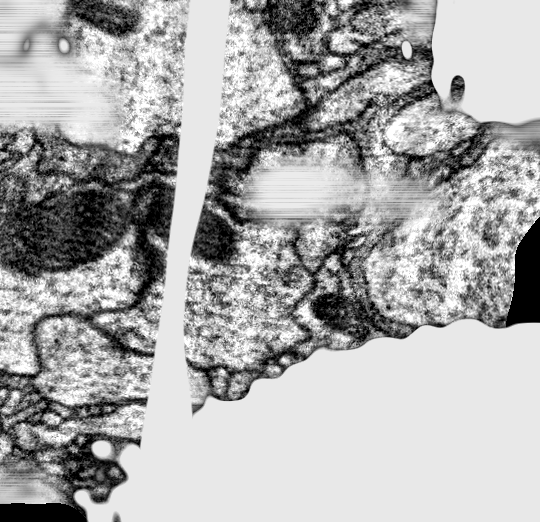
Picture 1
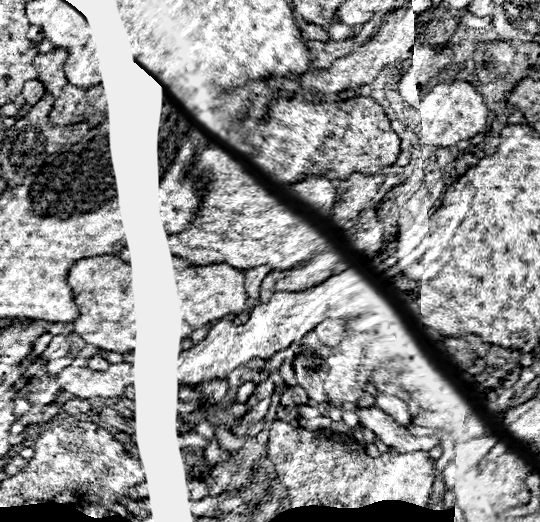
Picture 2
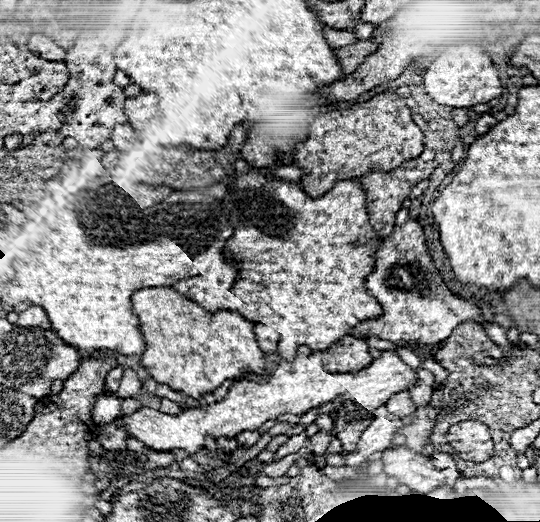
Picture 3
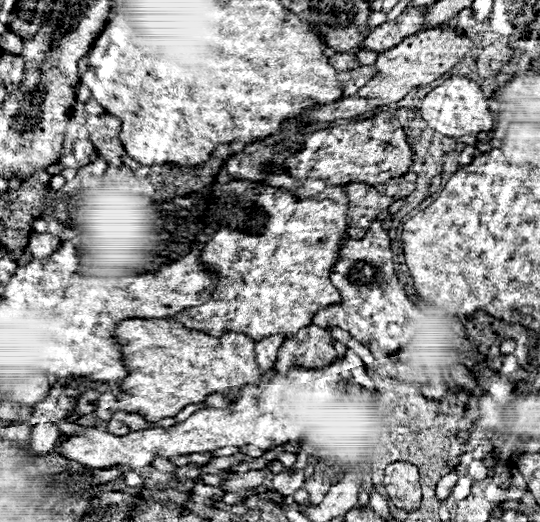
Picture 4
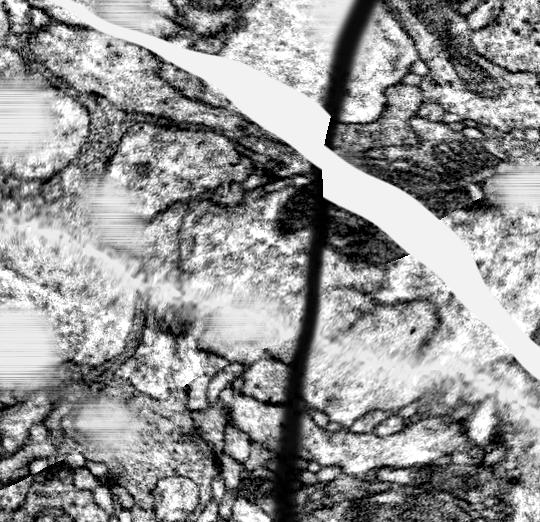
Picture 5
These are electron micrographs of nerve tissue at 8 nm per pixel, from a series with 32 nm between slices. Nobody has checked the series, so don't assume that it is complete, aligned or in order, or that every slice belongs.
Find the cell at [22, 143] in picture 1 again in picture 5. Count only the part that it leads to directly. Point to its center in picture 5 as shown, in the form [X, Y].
[431, 112]

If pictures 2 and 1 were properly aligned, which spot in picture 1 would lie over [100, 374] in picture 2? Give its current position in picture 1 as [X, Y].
[52, 428]

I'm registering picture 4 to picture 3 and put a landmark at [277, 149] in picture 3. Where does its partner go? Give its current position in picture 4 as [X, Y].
[265, 163]

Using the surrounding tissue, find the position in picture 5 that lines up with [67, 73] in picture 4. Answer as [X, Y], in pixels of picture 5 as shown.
[427, 51]

